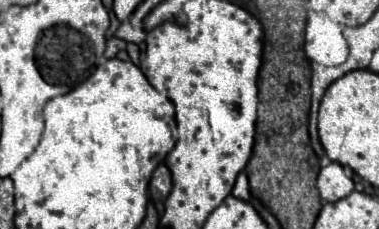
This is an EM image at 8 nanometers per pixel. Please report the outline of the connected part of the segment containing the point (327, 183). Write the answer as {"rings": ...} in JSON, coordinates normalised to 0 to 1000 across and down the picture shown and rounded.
{"rings":[[[868,712],[836,764],[836,834],[852,878],[884,886],[931,834],[931,790],[910,764],[894,712]]]}

